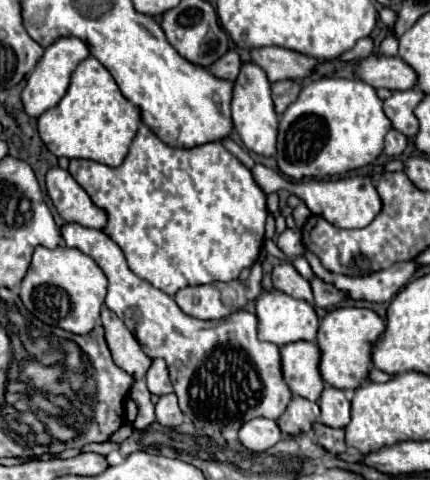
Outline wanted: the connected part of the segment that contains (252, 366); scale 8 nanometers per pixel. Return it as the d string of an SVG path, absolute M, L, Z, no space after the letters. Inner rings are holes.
M64 223L60 227L62 239L66 241L68 247L80 249L88 257L92 257L104 275L108 277L108 295L106 295L106 307L112 309L132 331L132 335L138 339L142 345L142 351L150 359L164 359L170 371L170 379L174 385L174 393L178 395L180 409L182 413L198 427L204 429L206 433L222 431L226 427L240 427L244 421L254 419L254 417L266 417L266 419L278 419L288 403L290 403L290 387L284 383L284 375L280 371L280 347L274 343L266 343L258 339L258 323L256 315L250 311L236 311L224 319L216 321L200 321L194 319L186 313L180 311L174 299L170 299L164 291L156 289L152 283L146 279L140 279L134 275L124 259L122 249L100 229L90 229L82 227L78 223Z

